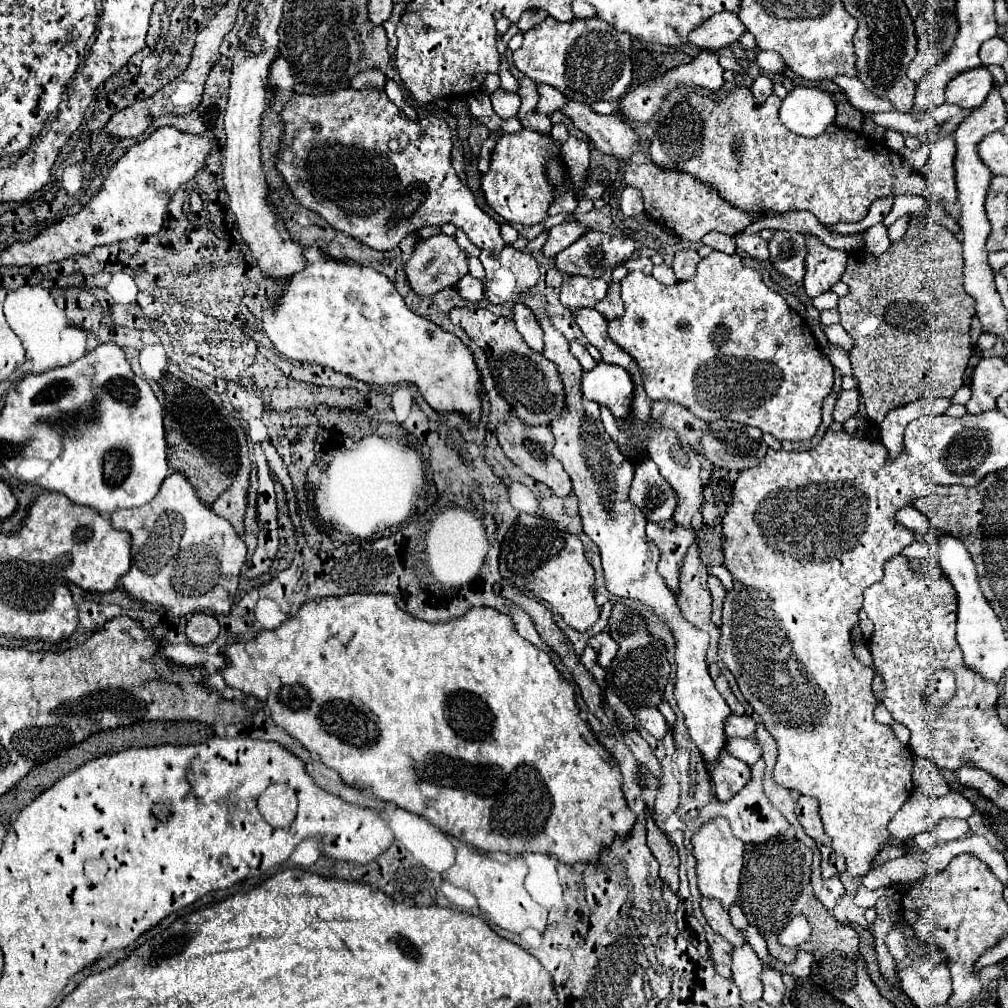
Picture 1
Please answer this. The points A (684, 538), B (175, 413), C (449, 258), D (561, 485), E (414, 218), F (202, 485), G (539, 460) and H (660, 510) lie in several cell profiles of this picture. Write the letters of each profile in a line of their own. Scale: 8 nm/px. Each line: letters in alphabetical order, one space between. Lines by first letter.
A
B F
C
D G
E
H

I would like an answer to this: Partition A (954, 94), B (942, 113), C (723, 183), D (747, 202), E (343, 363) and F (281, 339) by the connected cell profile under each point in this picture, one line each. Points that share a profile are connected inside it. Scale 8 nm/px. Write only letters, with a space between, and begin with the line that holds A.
A
B
C D
E F

